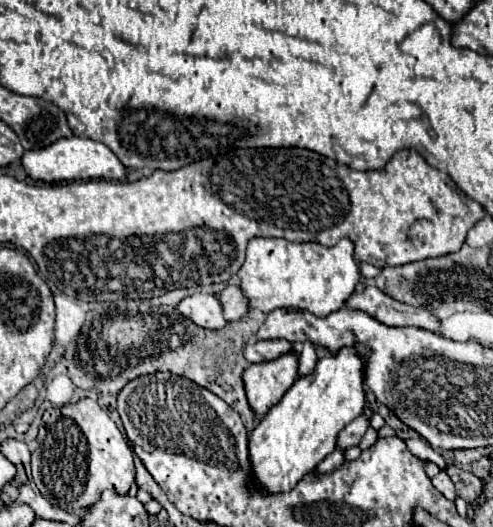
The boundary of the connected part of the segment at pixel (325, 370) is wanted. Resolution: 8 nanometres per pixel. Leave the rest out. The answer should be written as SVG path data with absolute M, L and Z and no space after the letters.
M355 346L341 348L333 356L323 356L311 374L297 378L295 384L281 398L281 402L267 412L267 416L249 434L249 456L251 456L253 474L255 480L267 492L291 490L307 472L315 470L317 464L335 450L337 436L343 430L343 426L347 426L359 414L363 414L363 406L365 406L363 382L365 382L365 358L355 350Z

